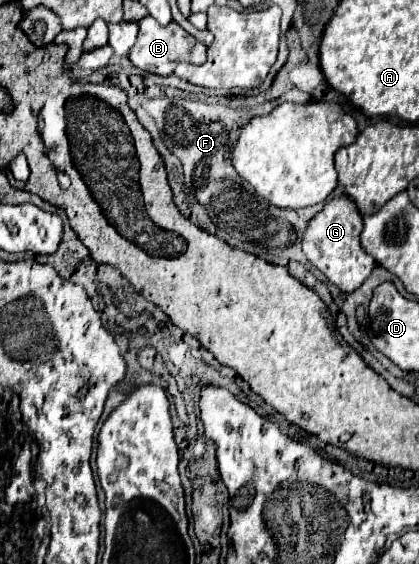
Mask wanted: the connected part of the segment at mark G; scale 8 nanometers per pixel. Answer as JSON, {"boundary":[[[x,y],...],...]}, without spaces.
{"boundary":[[[340,195],[330,199],[314,219],[310,219],[304,235],[302,235],[302,251],[312,265],[316,265],[330,283],[334,283],[344,293],[356,291],[366,277],[376,267],[372,255],[368,255],[360,247],[360,231],[362,231],[362,215],[348,195]]]}

